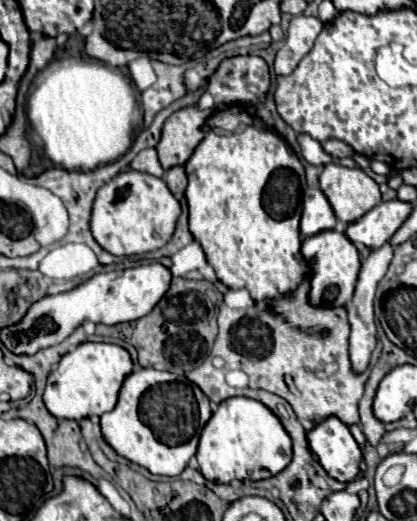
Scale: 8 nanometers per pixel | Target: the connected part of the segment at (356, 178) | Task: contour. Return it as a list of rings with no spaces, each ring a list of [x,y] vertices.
[[[327,164],[319,176],[321,190],[331,202],[337,220],[351,224],[381,202],[377,182],[359,168]]]

